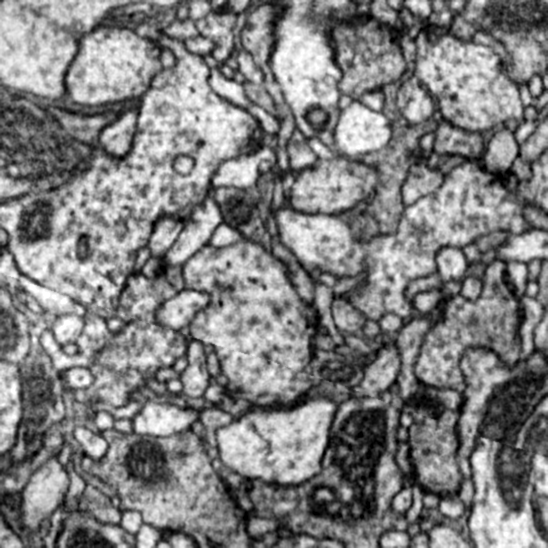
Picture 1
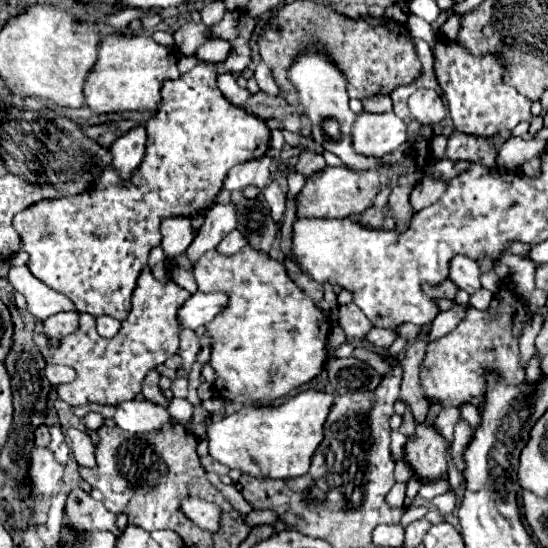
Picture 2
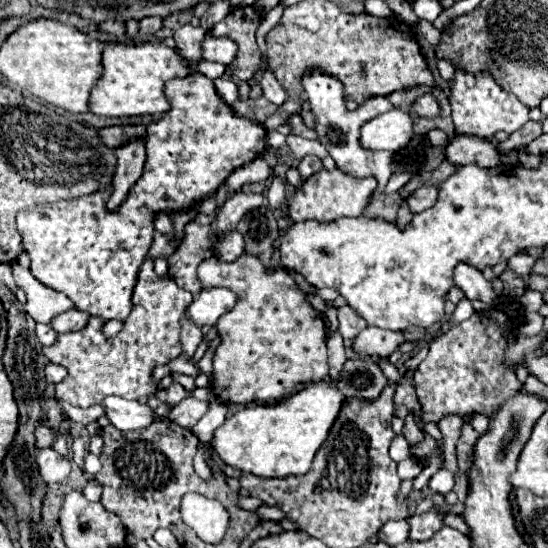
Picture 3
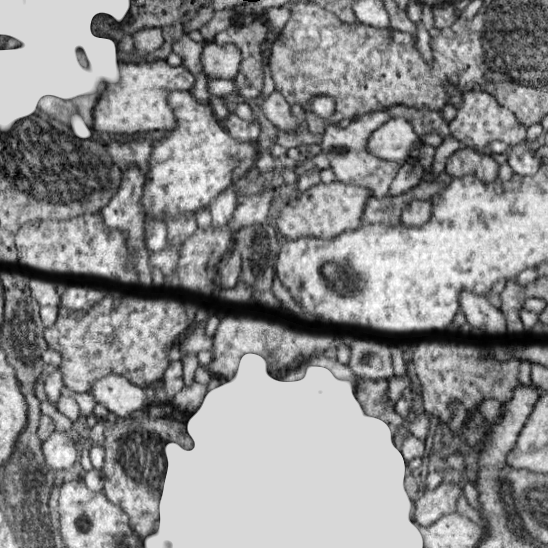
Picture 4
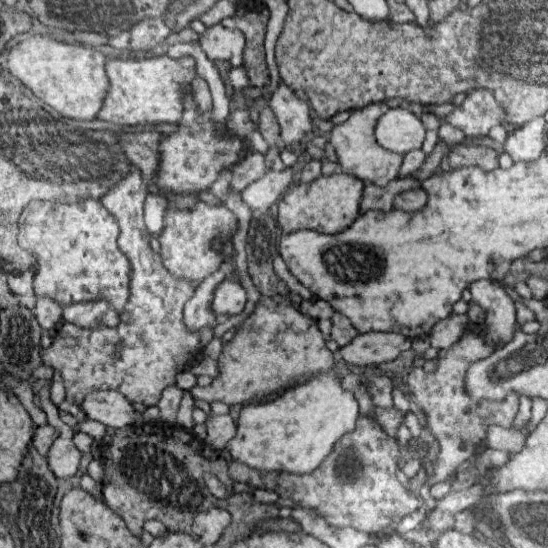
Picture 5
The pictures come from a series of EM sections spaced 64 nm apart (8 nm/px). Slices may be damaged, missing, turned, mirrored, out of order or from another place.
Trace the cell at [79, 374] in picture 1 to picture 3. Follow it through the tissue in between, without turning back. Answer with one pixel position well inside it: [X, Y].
[55, 374]

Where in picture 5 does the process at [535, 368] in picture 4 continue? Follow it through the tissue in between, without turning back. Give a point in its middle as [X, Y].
[539, 407]

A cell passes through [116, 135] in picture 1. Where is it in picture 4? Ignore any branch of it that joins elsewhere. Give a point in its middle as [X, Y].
[137, 337]

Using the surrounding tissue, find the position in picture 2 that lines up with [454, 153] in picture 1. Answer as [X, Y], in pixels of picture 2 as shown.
[465, 156]

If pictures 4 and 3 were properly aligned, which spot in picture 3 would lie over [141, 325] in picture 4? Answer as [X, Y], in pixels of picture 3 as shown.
[139, 349]

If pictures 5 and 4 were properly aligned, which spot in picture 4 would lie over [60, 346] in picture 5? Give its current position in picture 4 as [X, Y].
[61, 328]

